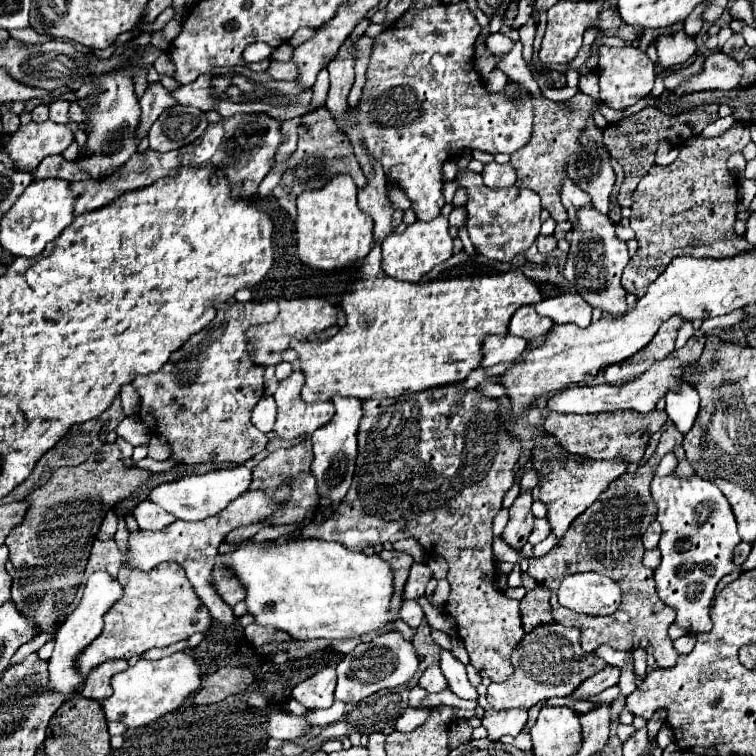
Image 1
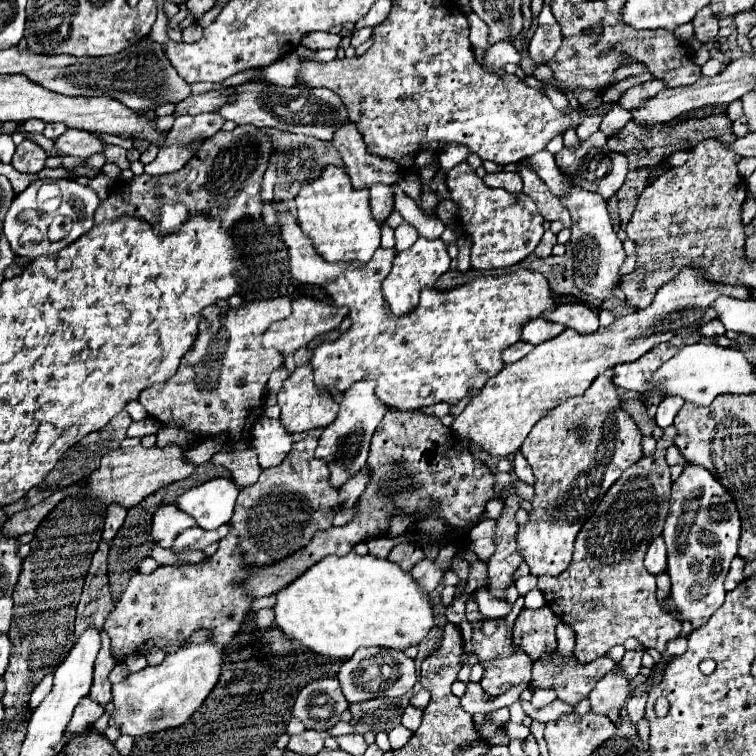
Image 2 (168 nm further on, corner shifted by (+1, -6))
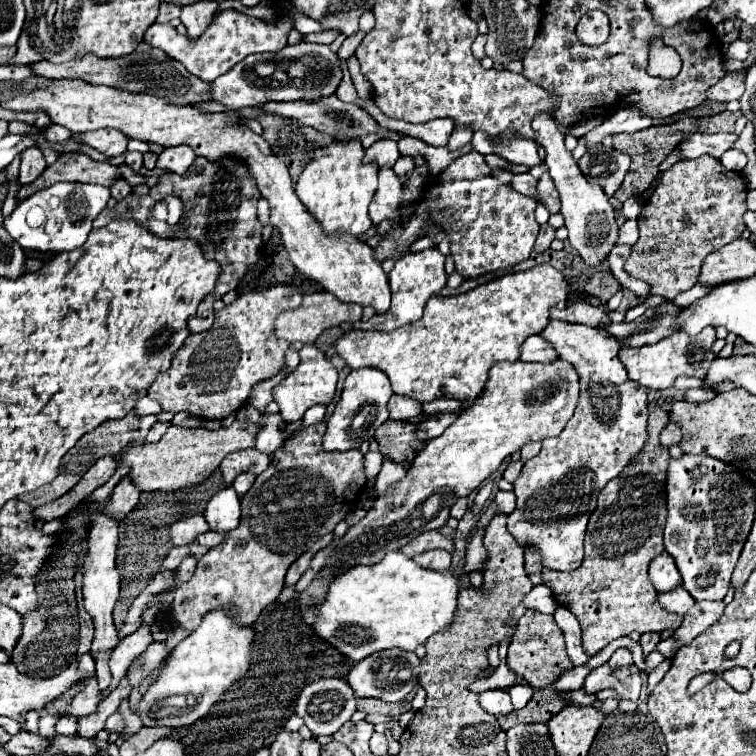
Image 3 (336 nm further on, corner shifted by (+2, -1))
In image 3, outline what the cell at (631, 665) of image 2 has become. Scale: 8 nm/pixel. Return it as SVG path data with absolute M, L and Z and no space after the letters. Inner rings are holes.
M651 632L643 634L641 640L639 640L639 644L641 644L641 648L643 648L643 654L645 654L645 656L651 654L651 652L655 650L655 644L657 644L657 642L659 642L659 634L651 634Z

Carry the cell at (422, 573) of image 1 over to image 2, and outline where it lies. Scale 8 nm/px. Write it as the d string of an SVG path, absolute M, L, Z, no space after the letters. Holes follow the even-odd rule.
M422 559L420 563L416 563L410 573L426 589L426 593L432 593L436 589L436 585L442 581L442 575L444 575L444 571L430 559Z

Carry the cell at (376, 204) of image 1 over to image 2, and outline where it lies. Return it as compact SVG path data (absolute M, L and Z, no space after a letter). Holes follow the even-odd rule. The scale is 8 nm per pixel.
M348 121L346 125L342 125L336 131L332 145L340 151L354 189L364 189L374 183L396 183L400 167L392 159L380 159L370 155L354 123Z

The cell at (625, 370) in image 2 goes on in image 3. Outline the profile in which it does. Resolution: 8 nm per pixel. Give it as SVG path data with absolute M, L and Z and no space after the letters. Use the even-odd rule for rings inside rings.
M711 326L703 328L697 336L691 336L691 334L685 334L685 332L675 332L669 338L663 338L661 342L657 342L653 346L621 348L619 360L627 368L627 374L633 382L637 382L639 386L645 386L649 390L661 390L661 388L673 386L675 378L681 376L681 374L703 378L711 358L715 356L711 352L713 340L715 340L715 328L711 328Z

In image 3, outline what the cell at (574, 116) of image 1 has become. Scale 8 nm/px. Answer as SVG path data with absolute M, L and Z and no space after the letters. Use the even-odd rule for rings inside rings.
M547 172L539 178L539 184L537 184L537 200L543 202L551 214L559 212L559 194L557 194L557 190L555 190L555 186L551 182L551 176Z

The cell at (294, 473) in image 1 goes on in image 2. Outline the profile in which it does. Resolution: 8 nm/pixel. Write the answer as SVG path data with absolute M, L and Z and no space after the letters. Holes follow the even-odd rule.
M306 435L304 439L296 441L292 451L286 455L286 459L272 467L264 469L258 483L246 487L240 491L234 517L230 521L232 531L218 543L218 551L212 557L206 557L202 563L196 565L184 565L184 567L158 567L150 575L136 573L128 587L118 601L116 609L108 615L104 623L104 631L112 639L112 653L120 659L128 655L148 655L152 647L160 647L166 653L176 651L180 645L188 641L188 637L196 629L208 629L212 631L212 641L220 645L228 645L230 639L238 633L246 613L250 611L252 597L244 587L240 587L240 579L244 579L242 571L248 571L248 567L264 567L268 563L276 563L276 559L286 559L288 555L294 555L300 551L300 547L306 547L312 541L312 535L320 529L332 527L334 515L340 509L338 491L336 487L328 485L328 463L324 459L314 457L318 437Z

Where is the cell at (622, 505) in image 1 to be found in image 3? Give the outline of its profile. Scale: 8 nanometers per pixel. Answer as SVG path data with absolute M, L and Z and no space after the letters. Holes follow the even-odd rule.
M655 408L649 414L649 438L643 446L643 450L627 464L627 470L619 474L619 478L613 478L599 494L599 504L595 512L589 518L589 526L585 532L585 562L571 572L557 572L543 568L543 582L551 590L555 602L567 610L571 610L583 630L583 650L587 656L597 654L601 648L605 648L611 640L619 636L629 636L631 632L657 632L663 630L675 630L681 626L683 616L665 612L657 602L657 592L647 576L647 566L655 554L663 552L663 526L667 520L667 466L669 466L669 452L659 444L661 430L669 424L667 410Z

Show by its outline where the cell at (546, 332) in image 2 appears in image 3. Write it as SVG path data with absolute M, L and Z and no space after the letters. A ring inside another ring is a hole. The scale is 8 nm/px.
M549 320L549 324L539 332L541 338L553 344L559 358L571 362L579 370L581 396L573 418L567 422L557 438L545 438L541 452L523 464L521 476L513 482L513 492L517 496L517 508L507 518L507 528L519 546L539 552L541 564L551 570L575 570L583 562L583 536L591 512L597 508L597 494L611 480L617 478L623 468L641 452L647 440L647 388L639 392L639 386L631 382L625 366L619 362L619 344L607 334L581 324L567 324L561 320Z

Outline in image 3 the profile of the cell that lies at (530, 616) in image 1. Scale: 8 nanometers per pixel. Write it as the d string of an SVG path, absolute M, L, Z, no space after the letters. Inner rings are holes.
M527 610L523 614L523 618L519 620L515 634L511 638L511 644L509 644L507 664L509 664L511 672L523 676L535 688L549 686L551 682L555 682L555 678L563 670L569 670L573 666L569 656L567 656L563 632L559 630L559 626L557 626L557 622L553 620L551 614L541 614L541 612L535 612L535 610Z

